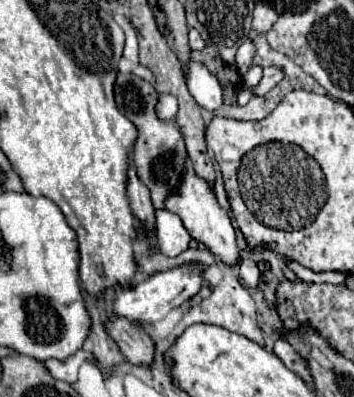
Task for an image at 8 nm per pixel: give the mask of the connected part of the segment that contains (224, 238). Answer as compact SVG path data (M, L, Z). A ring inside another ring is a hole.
M183 168L181 170L181 184L177 184L177 192L173 192L173 196L169 196L169 200L165 200L165 210L179 214L185 230L195 240L203 242L211 252L215 252L221 262L225 262L229 266L235 264L235 260L239 258L239 250L235 246L235 230L231 226L227 212L217 202L213 186L205 178L201 178L197 174L189 174L187 168Z

